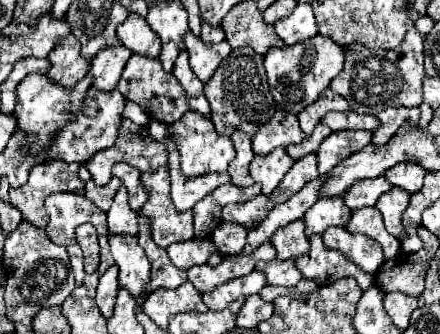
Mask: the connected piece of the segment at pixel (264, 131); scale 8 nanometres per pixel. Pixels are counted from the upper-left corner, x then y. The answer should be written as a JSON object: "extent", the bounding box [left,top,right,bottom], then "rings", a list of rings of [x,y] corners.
{"extent":[251,105,305,155],"rings":[[[277,105],[275,115],[267,123],[263,123],[251,137],[251,147],[255,155],[267,155],[275,147],[287,147],[291,143],[301,143],[303,137],[305,135],[299,127],[297,115]]]}

